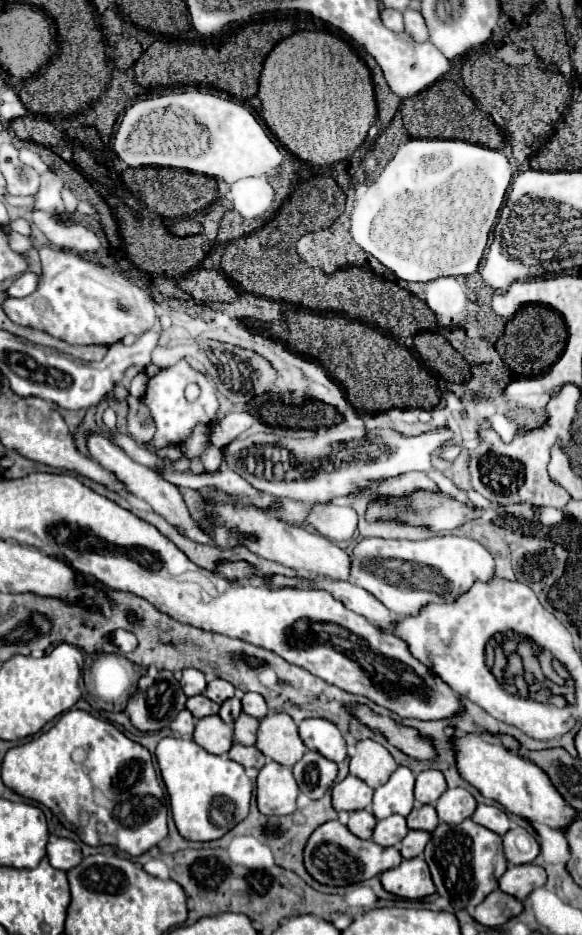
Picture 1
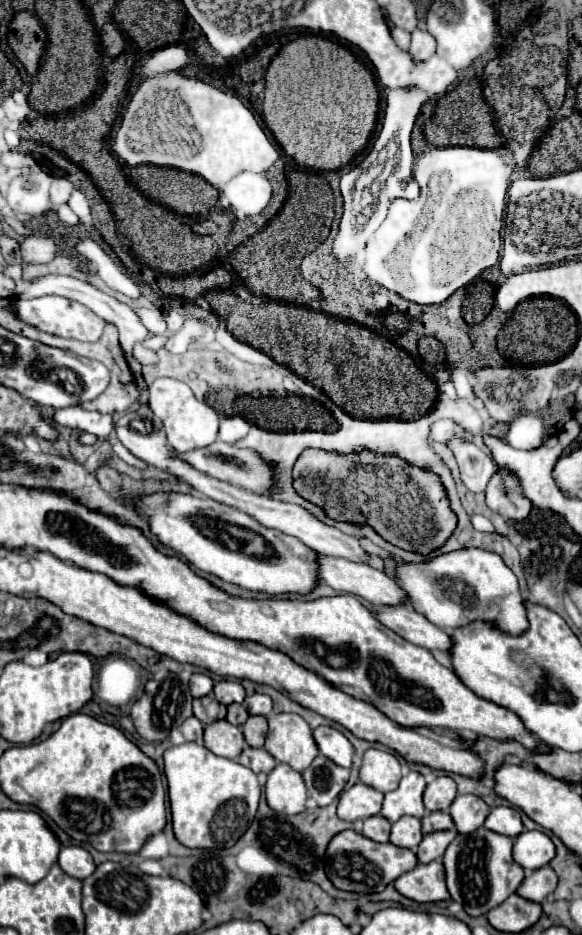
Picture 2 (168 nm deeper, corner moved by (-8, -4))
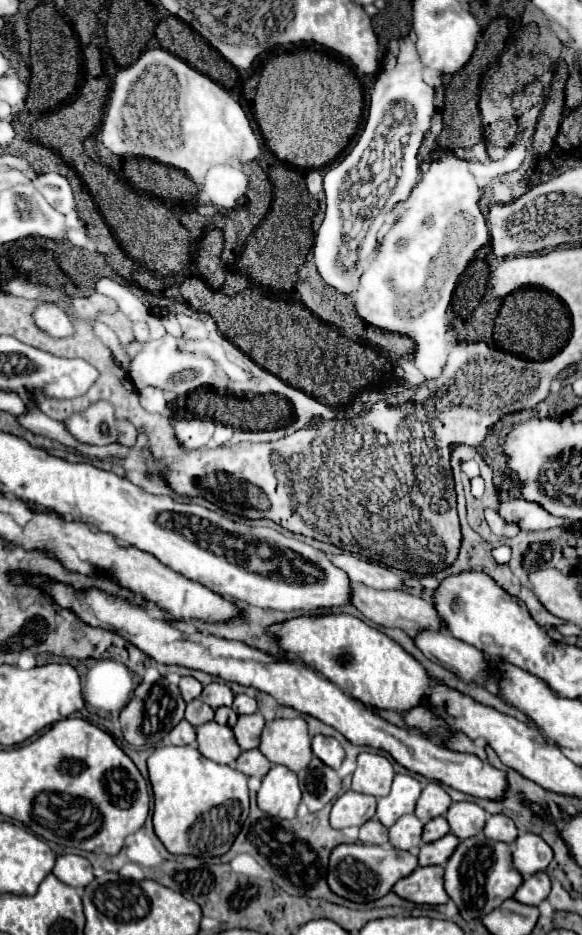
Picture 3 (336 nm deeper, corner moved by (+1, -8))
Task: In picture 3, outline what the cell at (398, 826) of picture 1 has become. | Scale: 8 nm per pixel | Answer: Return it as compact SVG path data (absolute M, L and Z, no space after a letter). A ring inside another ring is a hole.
M405 814L389 828L389 842L397 850L411 850L421 844L421 830L423 822L415 814Z

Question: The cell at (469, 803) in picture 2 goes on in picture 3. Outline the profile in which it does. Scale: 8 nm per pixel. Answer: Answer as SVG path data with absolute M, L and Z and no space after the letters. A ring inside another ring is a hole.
M453 802L445 814L445 818L451 826L451 832L461 840L479 834L485 826L487 816L489 814L473 802Z

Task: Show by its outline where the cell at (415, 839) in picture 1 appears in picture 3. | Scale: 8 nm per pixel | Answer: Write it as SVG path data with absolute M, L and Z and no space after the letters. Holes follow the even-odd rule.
M451 832L445 834L443 838L423 844L419 850L419 866L431 866L431 864L445 864L445 860L449 860L449 856L453 854L453 848L457 846L457 836L453 836Z

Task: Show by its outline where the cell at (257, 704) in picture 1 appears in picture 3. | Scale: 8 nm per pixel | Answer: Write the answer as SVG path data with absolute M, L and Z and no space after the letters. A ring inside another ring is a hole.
M237 694L233 702L233 710L237 714L255 714L257 712L257 700L249 698L247 694Z

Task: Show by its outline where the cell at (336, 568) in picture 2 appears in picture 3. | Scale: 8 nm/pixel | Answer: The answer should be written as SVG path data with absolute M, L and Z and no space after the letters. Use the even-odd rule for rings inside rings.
M351 582L351 604L371 622L389 626L389 628L401 628L405 632L417 632L417 630L441 630L441 622L437 618L435 608L431 602L413 596L403 590L375 590L371 586L365 586L361 582Z

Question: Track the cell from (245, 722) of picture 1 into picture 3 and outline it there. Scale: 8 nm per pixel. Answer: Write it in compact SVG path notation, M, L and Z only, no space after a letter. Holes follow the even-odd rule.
M259 712L249 714L249 716L239 716L233 732L241 750L253 750L259 746L259 736L261 736L263 726L265 726L265 720Z

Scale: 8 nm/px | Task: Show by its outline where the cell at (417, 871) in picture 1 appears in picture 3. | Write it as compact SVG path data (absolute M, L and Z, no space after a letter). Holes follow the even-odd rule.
M427 866L415 868L409 876L401 878L393 892L415 904L445 904L449 896L443 890L443 866Z

